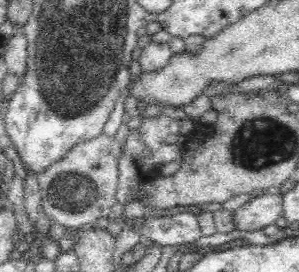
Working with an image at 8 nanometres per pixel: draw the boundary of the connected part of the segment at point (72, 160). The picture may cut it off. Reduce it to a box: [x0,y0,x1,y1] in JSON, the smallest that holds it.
[37,134,120,229]

